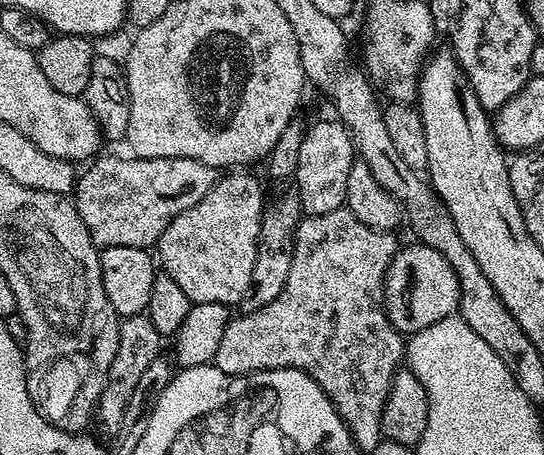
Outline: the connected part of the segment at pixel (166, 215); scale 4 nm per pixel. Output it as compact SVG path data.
M103 153L92 158L91 168L78 176L73 202L96 247L151 249L158 244L161 233L165 233L177 213L193 209L193 205L213 189L217 171L189 157L137 159L124 155Z

